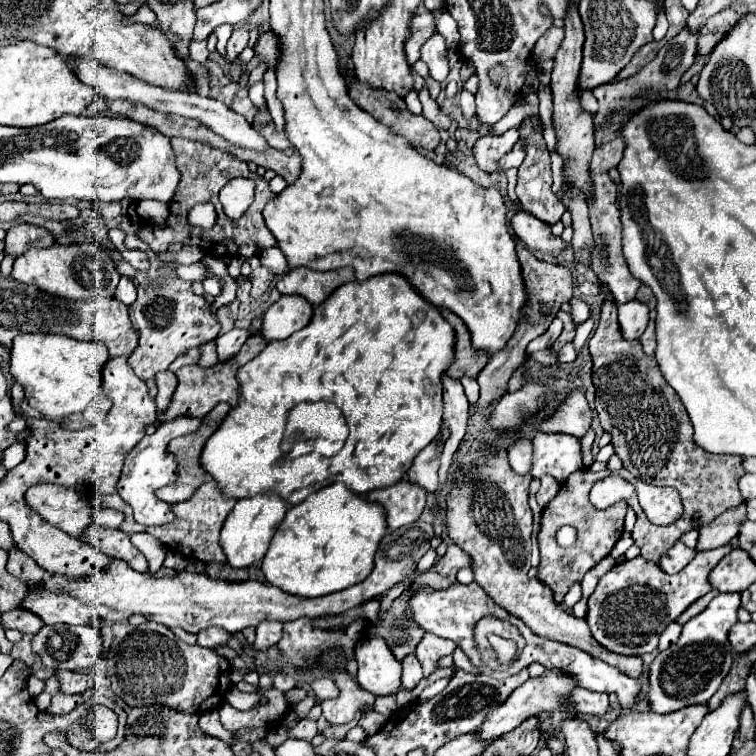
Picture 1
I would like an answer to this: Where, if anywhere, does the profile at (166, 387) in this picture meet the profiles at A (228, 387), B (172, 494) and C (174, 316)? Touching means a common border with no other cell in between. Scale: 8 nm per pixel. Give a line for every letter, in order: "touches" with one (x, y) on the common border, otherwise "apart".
A: touches (173, 393)
B: apart
C: touches (161, 371)

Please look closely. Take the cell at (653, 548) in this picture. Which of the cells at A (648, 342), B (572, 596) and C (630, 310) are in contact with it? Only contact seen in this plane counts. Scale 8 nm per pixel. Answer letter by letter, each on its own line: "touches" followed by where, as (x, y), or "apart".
A: touches (643, 350)
B: apart
C: touches (620, 328)

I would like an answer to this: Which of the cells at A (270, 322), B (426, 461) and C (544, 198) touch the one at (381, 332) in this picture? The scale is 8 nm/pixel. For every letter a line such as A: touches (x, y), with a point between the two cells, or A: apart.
A: touches (296, 330)
B: touches (417, 454)
C: apart

